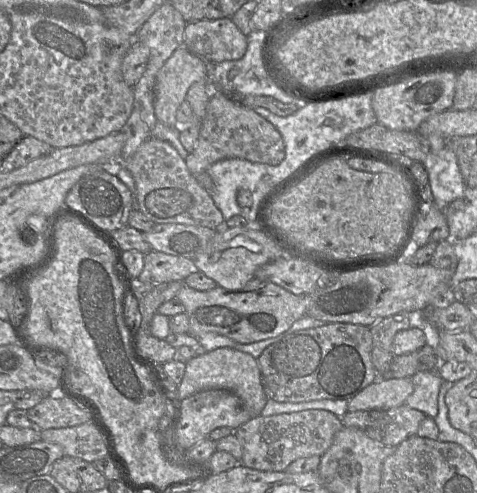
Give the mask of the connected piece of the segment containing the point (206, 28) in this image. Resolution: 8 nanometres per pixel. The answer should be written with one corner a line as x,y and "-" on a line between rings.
231,18
201,20
187,23
184,29
184,47
205,62
220,63
241,59
247,49
247,36
243,35

